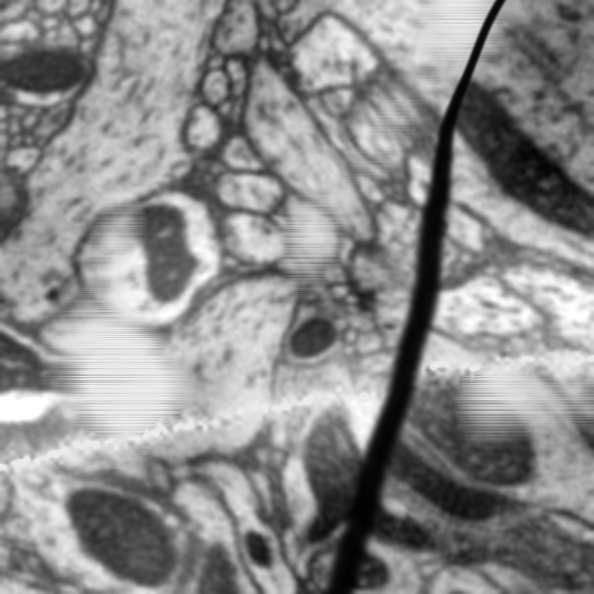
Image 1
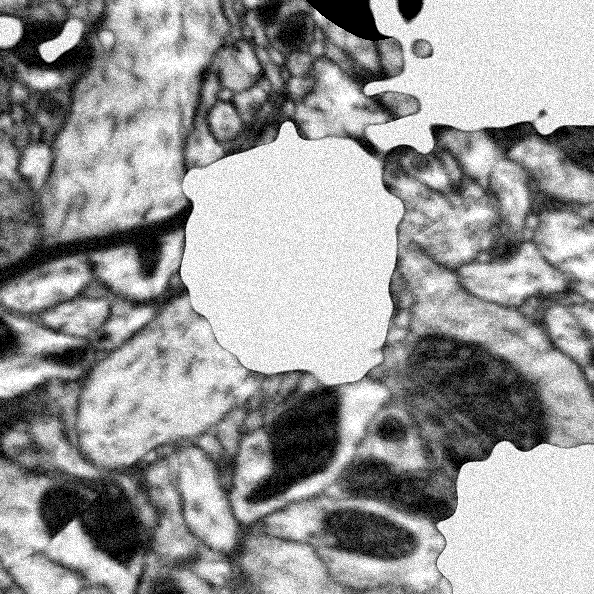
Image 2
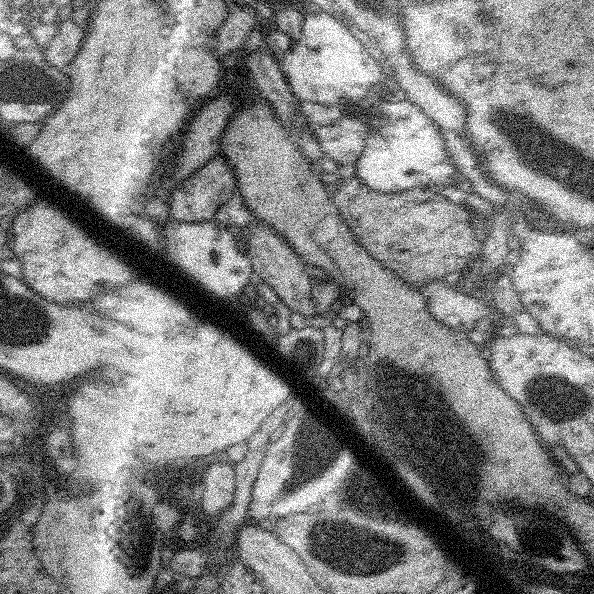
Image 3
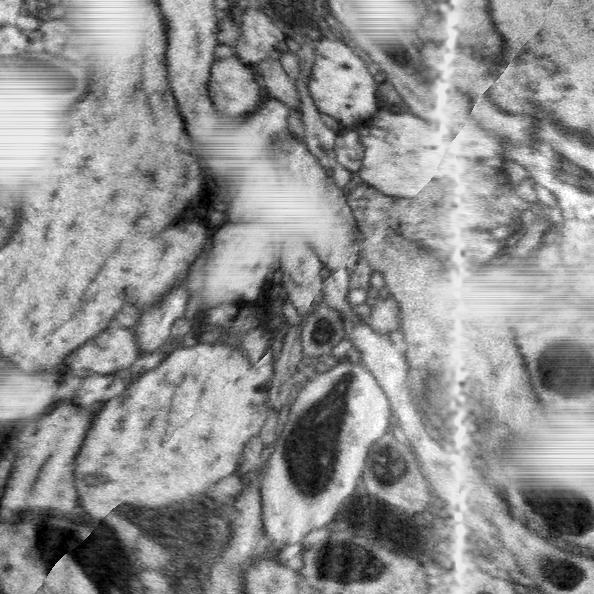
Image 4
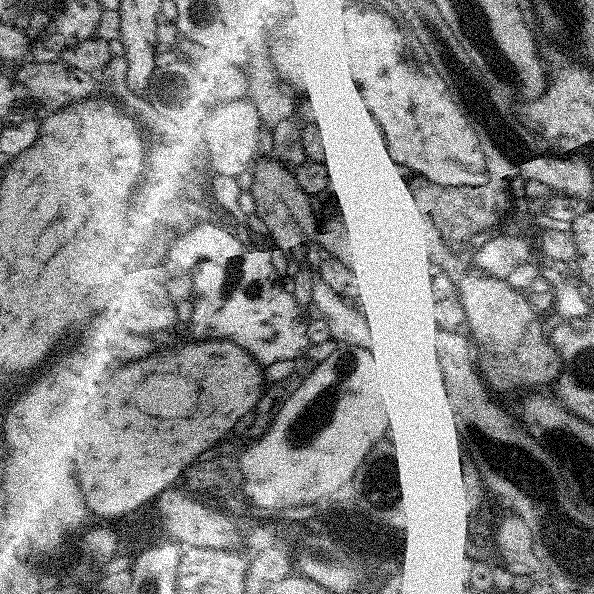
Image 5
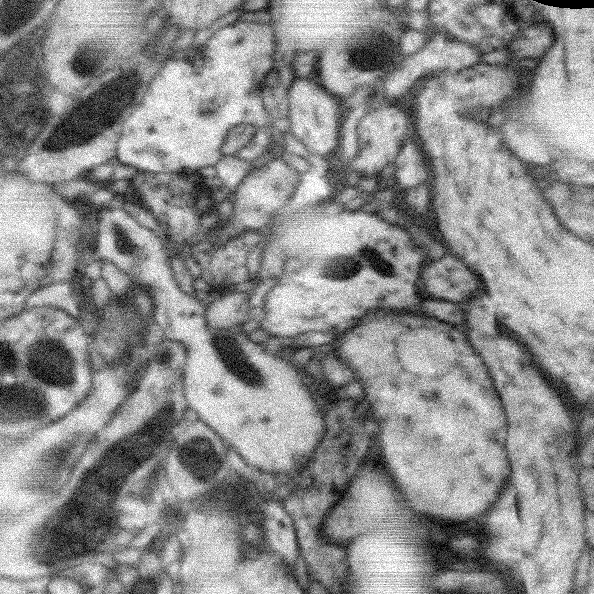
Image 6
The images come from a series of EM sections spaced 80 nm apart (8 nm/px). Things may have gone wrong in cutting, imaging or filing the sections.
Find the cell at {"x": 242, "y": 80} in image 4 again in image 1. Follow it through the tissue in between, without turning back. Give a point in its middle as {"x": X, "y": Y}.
{"x": 216, "y": 88}

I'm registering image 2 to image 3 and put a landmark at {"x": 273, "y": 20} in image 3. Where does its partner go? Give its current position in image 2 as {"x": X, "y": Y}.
{"x": 290, "y": 71}

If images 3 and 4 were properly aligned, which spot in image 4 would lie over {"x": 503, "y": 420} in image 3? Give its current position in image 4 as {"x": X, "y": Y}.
{"x": 521, "y": 392}

